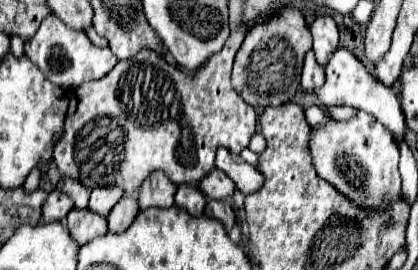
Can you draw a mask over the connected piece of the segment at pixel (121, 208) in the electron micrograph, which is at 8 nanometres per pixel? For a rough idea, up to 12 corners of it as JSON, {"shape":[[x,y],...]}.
{"shape":[[122,197],[108,215],[112,233],[122,233],[136,219],[140,207]]}

